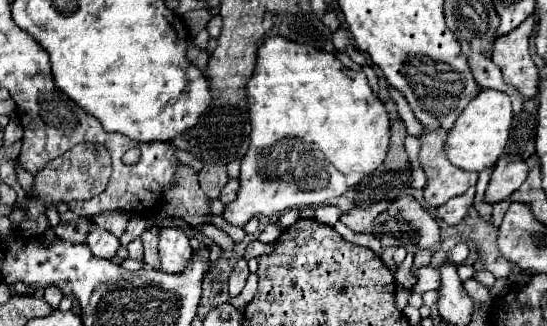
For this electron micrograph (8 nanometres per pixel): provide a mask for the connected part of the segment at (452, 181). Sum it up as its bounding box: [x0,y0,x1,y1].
[421,130,479,208]

